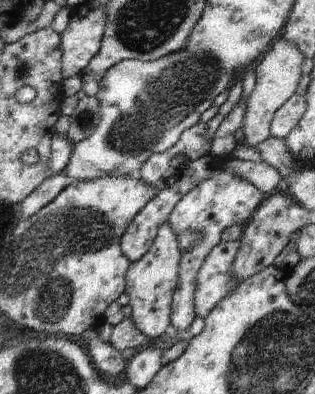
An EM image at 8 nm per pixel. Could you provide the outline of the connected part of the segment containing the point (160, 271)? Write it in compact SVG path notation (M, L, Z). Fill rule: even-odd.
M167 222L161 225L150 249L138 261L129 265L126 274L125 292L130 298L132 317L136 327L147 339L161 336L171 324L172 296L179 282L181 253L176 235Z

